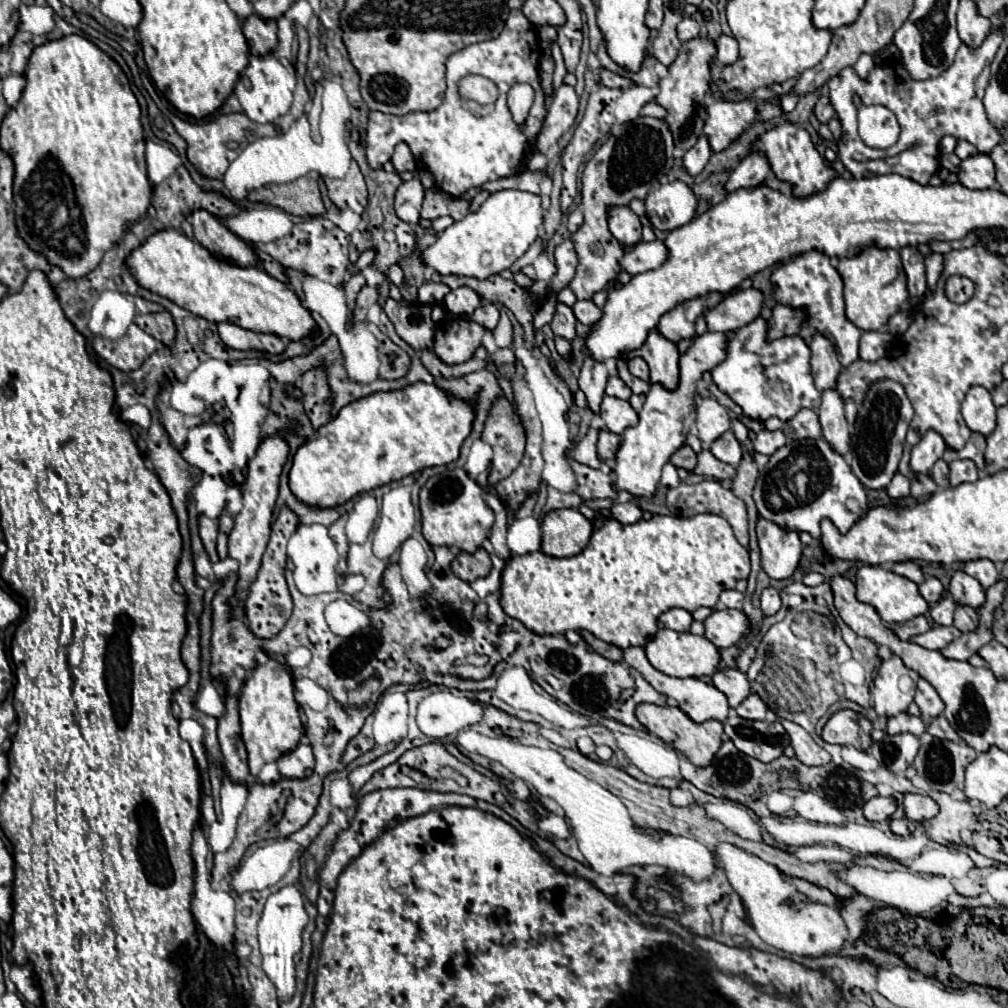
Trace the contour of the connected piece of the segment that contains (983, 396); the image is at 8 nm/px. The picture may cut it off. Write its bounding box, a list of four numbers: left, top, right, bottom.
[962,386,996,436]

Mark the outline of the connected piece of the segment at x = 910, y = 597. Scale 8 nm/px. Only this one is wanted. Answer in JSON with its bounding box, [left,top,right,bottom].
[856,566,928,622]

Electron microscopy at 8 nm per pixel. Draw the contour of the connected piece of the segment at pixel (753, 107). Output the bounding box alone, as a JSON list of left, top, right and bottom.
[704,96,758,152]

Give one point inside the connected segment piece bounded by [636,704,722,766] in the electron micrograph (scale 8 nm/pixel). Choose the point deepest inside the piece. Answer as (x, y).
(698, 742)

